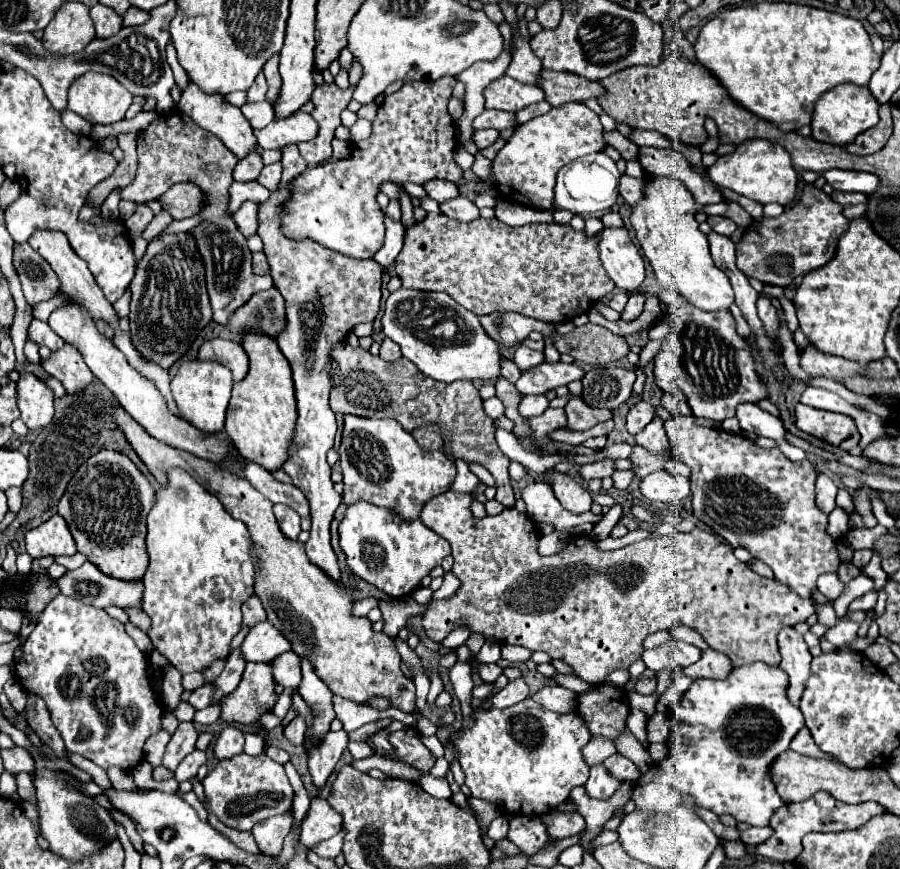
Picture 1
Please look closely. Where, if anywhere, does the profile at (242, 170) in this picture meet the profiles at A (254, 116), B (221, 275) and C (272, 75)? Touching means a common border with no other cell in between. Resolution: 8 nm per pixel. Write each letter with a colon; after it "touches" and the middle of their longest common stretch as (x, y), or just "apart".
A: apart
B: touches (233, 169)
C: apart

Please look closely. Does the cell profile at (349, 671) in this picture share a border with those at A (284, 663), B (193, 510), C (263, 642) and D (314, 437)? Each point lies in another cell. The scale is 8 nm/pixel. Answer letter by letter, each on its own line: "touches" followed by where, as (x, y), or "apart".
A: touches (296, 653)
B: touches (217, 498)
C: touches (280, 632)
D: touches (318, 565)

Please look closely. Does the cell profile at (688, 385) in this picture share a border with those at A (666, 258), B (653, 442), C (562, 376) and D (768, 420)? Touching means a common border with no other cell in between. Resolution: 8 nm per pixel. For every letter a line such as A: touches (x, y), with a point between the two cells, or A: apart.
A: touches (706, 310)
B: apart
C: apart
D: touches (741, 403)

